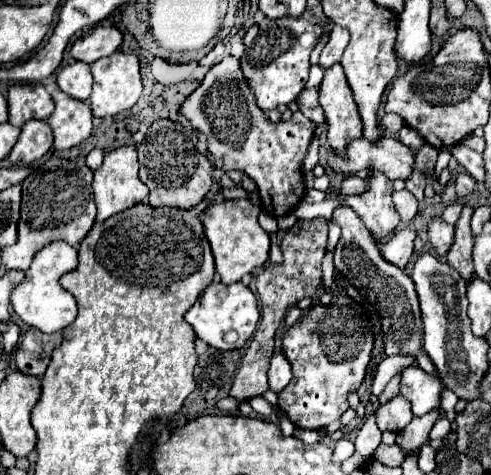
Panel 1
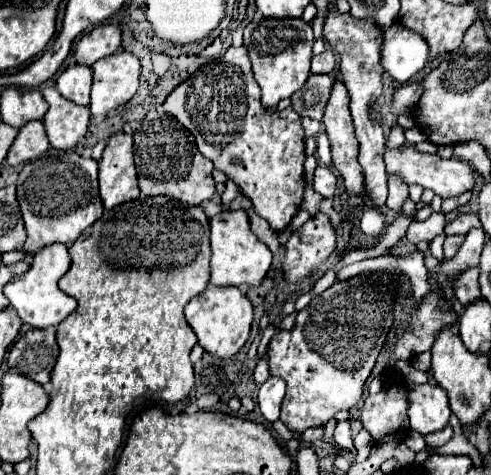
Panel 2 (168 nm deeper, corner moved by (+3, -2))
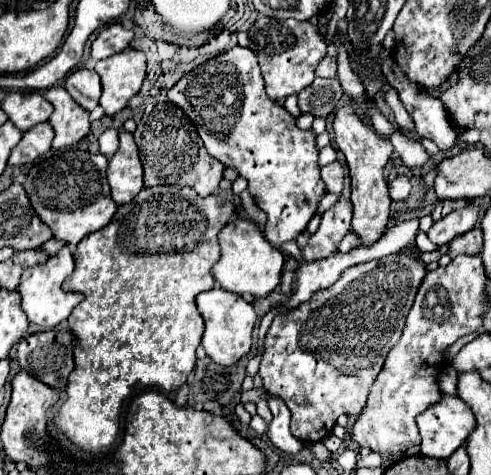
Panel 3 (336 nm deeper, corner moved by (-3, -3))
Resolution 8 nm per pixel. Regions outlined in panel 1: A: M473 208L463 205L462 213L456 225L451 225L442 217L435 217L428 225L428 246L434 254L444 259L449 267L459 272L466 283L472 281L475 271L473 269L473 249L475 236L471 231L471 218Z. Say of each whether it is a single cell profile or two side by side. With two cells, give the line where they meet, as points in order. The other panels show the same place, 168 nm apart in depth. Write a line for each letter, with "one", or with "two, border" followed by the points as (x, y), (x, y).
A: two, border (455, 225), (453, 242), (444, 258)

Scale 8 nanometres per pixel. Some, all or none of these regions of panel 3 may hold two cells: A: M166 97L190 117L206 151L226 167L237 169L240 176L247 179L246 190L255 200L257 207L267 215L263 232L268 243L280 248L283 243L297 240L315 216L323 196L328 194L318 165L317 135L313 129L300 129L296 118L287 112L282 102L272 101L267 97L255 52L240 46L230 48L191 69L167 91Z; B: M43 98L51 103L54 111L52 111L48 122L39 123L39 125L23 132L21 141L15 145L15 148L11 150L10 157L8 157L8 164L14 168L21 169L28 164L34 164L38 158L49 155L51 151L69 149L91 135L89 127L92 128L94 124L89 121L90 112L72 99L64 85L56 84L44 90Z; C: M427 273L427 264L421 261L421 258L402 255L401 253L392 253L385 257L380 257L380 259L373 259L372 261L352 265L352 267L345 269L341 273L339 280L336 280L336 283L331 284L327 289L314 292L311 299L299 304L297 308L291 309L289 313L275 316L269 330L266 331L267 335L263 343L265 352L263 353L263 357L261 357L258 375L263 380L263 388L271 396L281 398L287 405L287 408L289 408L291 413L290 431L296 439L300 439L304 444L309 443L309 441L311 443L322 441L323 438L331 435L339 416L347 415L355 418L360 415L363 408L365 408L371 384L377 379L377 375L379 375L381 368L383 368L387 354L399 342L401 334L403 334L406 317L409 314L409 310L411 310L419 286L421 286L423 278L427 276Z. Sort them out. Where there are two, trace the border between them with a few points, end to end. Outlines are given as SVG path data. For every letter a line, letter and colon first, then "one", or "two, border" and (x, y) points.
A: one
B: two, border (48, 121), (54, 132), (51, 141), (52, 150)
C: one

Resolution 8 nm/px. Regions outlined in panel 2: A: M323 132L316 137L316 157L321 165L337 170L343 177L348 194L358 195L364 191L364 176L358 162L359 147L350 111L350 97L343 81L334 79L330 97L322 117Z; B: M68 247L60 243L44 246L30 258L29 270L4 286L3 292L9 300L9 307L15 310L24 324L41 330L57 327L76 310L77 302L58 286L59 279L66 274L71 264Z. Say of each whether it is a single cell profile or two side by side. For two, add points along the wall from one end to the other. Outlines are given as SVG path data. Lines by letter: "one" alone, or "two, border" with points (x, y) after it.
A: two, border (323, 132), (330, 143), (329, 148), (333, 168)
B: one

